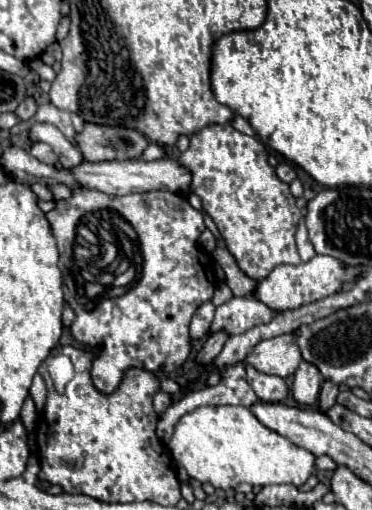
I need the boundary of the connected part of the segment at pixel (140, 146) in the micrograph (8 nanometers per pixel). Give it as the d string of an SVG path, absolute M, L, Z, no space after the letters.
M84 123L82 131L76 133L76 145L90 163L128 161L140 159L148 147L148 139L142 133L136 133L136 129Z

